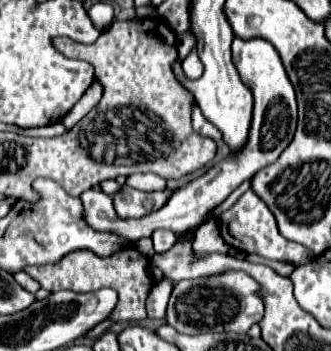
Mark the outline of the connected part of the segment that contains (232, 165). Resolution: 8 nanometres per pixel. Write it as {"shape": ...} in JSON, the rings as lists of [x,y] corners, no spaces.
{"shape":[[[234,39],[232,41],[232,61],[240,73],[242,83],[252,91],[254,95],[254,113],[250,123],[250,133],[242,149],[236,153],[230,153],[222,163],[210,167],[202,177],[190,181],[182,189],[178,189],[168,203],[142,217],[142,219],[120,219],[114,211],[112,197],[102,193],[100,189],[88,189],[80,195],[80,201],[84,205],[84,221],[96,229],[96,231],[110,231],[116,233],[132,243],[136,243],[142,237],[150,237],[156,229],[170,229],[174,233],[182,233],[188,229],[194,229],[202,225],[208,217],[208,213],[220,205],[242,181],[248,181],[256,171],[262,167],[274,163],[280,153],[290,145],[294,131],[296,131],[296,95],[290,79],[286,77],[284,65],[278,57],[278,51],[264,39]]]}

